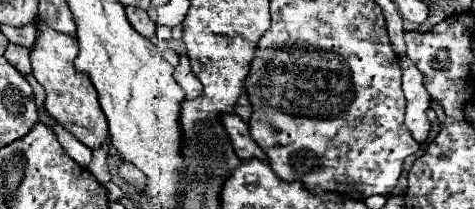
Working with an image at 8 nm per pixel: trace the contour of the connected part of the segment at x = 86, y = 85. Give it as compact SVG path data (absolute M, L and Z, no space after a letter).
M36 17L36 29L38 29L38 37L34 47L30 49L30 63L32 63L34 79L46 91L48 113L80 143L84 143L90 149L98 149L108 139L108 123L106 123L106 115L100 109L98 93L92 81L88 79L88 75L78 73L74 69L72 61L76 57L76 39L52 31L46 23L40 23L40 17Z

